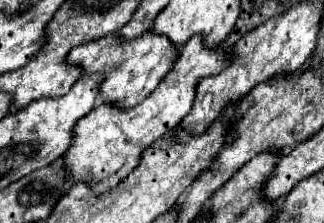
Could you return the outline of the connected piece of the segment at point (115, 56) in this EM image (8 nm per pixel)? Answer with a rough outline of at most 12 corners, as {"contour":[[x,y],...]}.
{"contour":[[111,34],[67,64],[103,74],[101,98],[127,110],[153,92],[177,48],[159,34]]}

